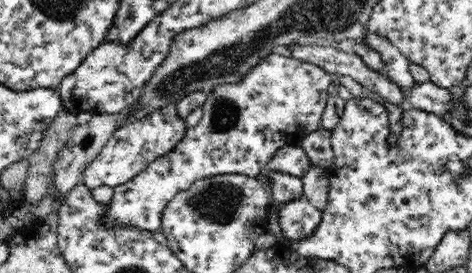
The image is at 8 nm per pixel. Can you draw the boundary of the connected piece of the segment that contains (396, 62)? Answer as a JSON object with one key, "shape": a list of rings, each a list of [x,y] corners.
{"shape":[[[368,30],[365,34],[365,45],[378,51],[384,61],[384,71],[388,78],[391,78],[402,90],[411,89],[416,84],[409,71],[408,59],[396,46],[390,44],[386,37],[380,37]]]}

